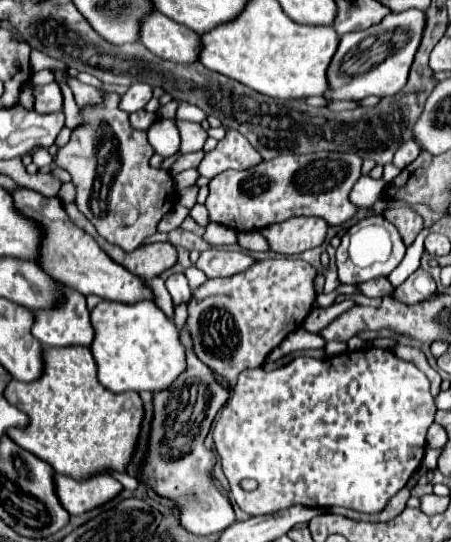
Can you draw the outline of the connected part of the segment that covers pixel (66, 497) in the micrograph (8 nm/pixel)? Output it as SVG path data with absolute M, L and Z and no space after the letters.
M56 475L60 503L70 515L82 515L122 493L122 483L114 477L92 477L92 481L72 481L72 477Z

